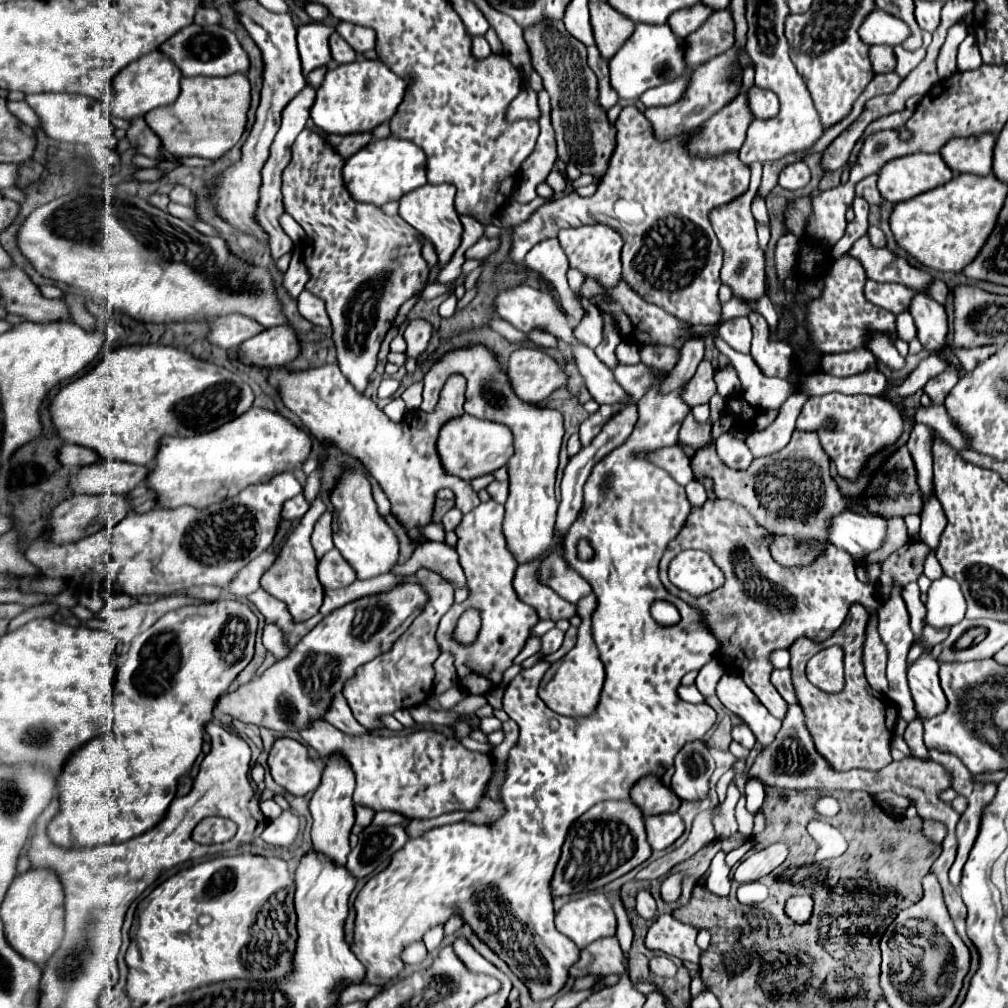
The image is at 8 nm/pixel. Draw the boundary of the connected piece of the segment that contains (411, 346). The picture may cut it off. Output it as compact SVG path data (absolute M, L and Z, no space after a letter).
M414 319L408 323L408 327L404 329L404 339L406 339L406 345L408 345L408 355L412 357L418 357L428 341L430 341L430 335L432 335L432 325L424 319Z

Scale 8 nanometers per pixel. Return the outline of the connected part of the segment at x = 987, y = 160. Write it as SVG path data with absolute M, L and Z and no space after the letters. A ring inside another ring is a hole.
M994 135L954 137L940 149L940 155L954 173L988 175L992 171L992 147Z

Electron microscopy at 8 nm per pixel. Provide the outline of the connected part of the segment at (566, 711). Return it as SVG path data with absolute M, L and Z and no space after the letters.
M588 595L586 599L578 601L578 615L582 617L582 623L578 627L578 643L566 657L552 663L550 671L546 673L546 677L538 689L538 695L544 699L544 703L552 711L572 717L572 719L590 715L596 709L602 687L604 687L604 675L606 675L604 665L598 659L598 649L590 637L590 615L596 611L596 607L598 607L598 601L594 595Z

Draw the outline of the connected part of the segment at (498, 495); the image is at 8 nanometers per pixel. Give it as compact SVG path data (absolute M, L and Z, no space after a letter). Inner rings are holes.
M492 481L486 491L490 493L490 497L498 503L506 503L506 497L508 497L508 481Z

